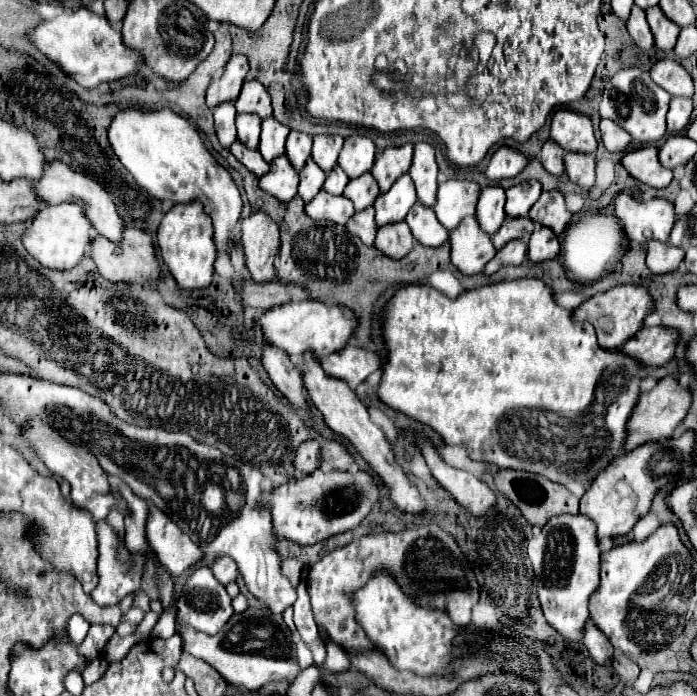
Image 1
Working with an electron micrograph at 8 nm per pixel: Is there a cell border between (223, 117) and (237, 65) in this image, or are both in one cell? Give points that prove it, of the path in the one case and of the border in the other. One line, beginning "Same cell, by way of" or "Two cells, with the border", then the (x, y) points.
Two cells, with the border (213, 109), (216, 106), (218, 106), (218, 104), (222, 104), (222, 102), (235, 101)

